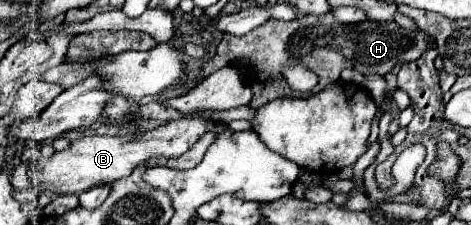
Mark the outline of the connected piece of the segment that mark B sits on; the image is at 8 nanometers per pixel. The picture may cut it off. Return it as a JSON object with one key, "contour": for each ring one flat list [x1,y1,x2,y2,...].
{"contour":[[182,118,164,126,152,128,136,136,106,136,86,134,74,140,66,150,54,152,50,158,38,158,30,162,28,178,36,192,56,194,82,194,98,184,112,184,114,180,126,178,138,164,152,156,180,156,184,154,204,132,210,122,202,118]]}

